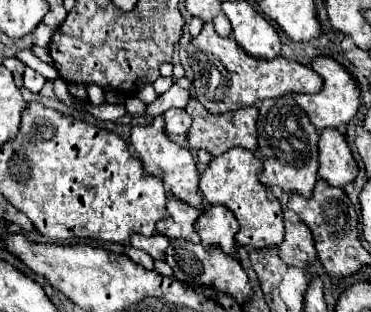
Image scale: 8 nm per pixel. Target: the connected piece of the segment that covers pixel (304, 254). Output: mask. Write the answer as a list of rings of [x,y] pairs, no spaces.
[[[302,220],[286,222],[286,234],[284,234],[284,242],[278,246],[278,254],[288,266],[296,266],[304,270],[316,258],[312,232],[310,228],[306,228],[306,224],[302,224]]]

